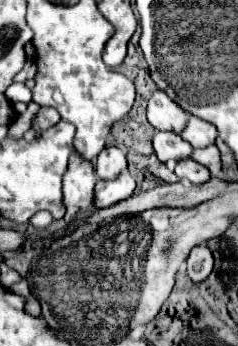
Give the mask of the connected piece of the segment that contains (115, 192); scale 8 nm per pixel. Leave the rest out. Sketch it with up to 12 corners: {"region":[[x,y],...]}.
{"region":[[127,170],[99,180],[95,206],[109,208],[135,194],[137,182]]}

